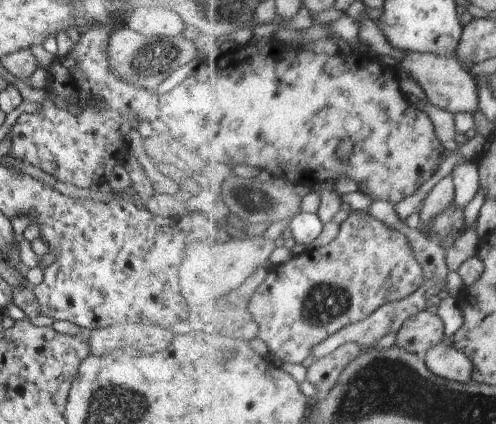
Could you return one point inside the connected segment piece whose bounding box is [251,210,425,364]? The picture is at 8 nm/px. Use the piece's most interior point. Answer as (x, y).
(320, 291)

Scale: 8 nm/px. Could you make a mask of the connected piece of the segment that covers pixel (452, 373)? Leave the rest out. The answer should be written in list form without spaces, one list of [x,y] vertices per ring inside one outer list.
[[[439,343],[430,348],[423,358],[431,372],[441,378],[458,383],[474,380],[474,362],[457,347]]]

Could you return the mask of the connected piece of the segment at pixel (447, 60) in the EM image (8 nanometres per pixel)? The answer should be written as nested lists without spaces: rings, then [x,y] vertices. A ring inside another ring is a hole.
[[[409,51],[396,64],[396,68],[411,76],[420,86],[425,98],[439,108],[453,114],[457,112],[478,111],[479,93],[478,80],[465,67],[455,54],[436,55],[433,53],[418,53]]]

